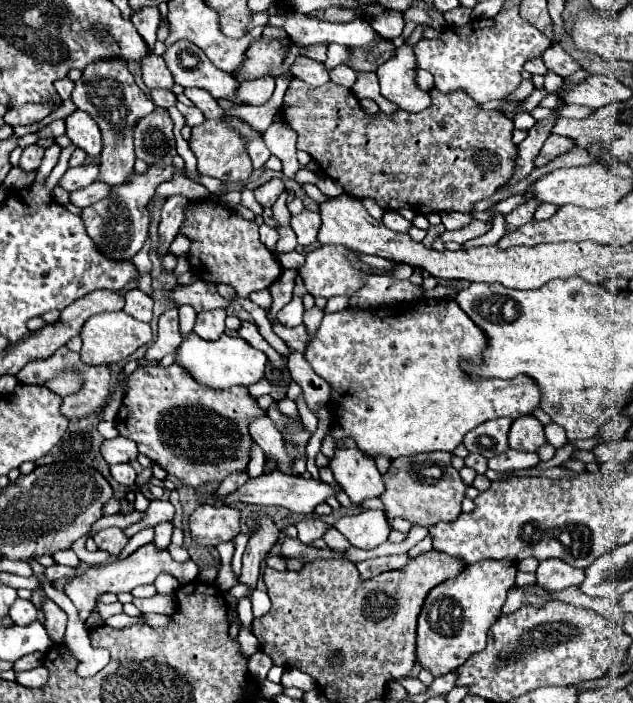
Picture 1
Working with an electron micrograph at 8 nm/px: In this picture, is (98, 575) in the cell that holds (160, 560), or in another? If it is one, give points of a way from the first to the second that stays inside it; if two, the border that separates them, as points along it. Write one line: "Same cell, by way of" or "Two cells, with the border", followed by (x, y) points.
Same cell, by way of (129, 568)

